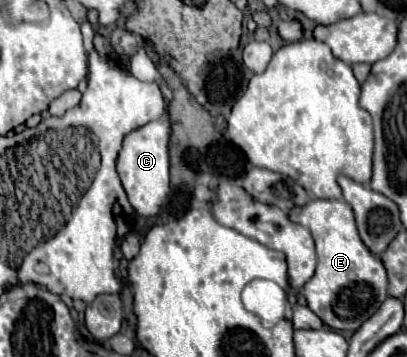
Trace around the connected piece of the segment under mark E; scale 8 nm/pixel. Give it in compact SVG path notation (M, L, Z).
M313 199L305 207L295 207L289 213L291 221L307 227L315 239L317 247L317 271L313 279L303 287L303 295L307 299L309 309L331 329L335 331L357 331L387 299L387 269L377 255L367 251L367 245L361 241L355 225L353 209L343 199Z

